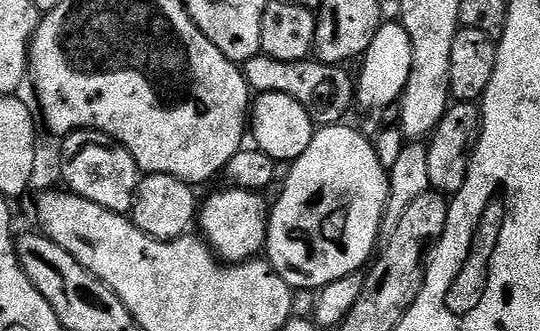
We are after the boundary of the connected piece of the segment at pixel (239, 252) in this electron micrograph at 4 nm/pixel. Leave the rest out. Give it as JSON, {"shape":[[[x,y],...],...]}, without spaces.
{"shape":[[[224,186],[221,192],[216,192],[208,201],[198,208],[198,228],[209,248],[221,261],[238,264],[245,260],[259,257],[265,251],[268,238],[268,218],[266,204],[254,192],[241,188]]]}

